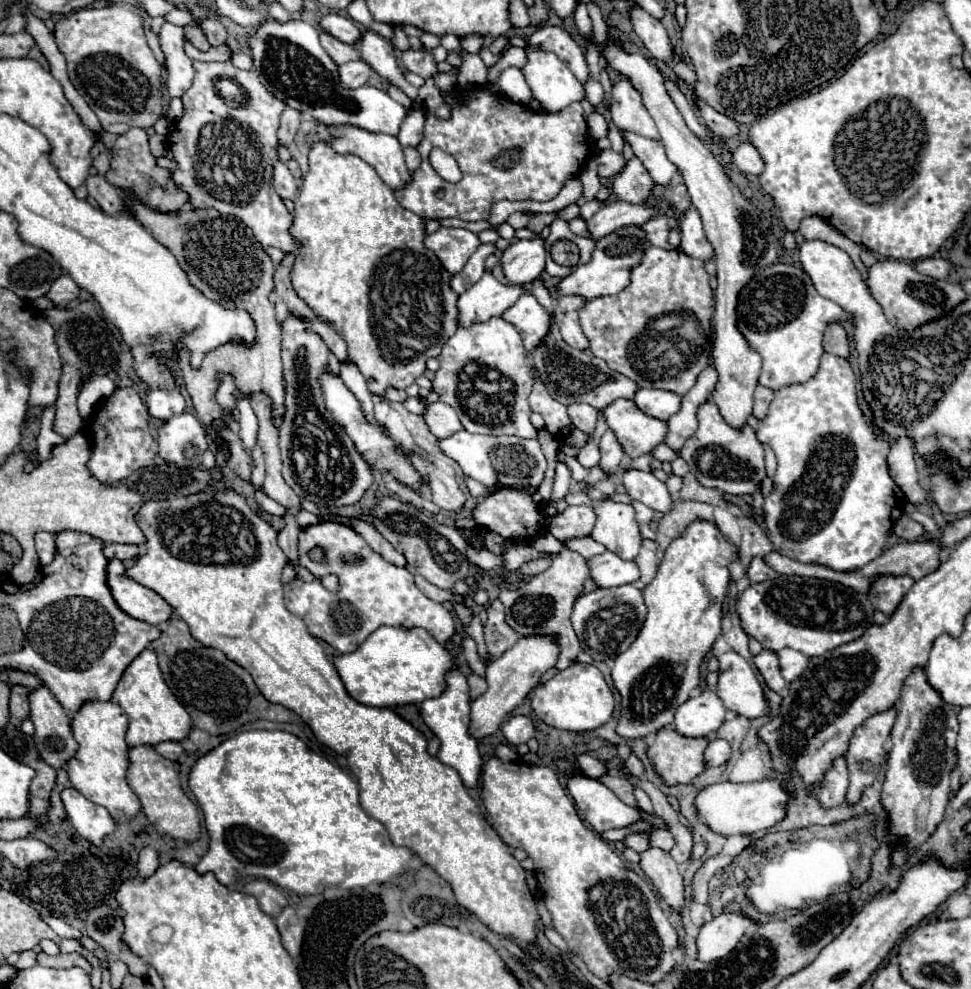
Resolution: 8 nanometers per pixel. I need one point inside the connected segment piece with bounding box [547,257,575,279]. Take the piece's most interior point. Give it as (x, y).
(554, 269)

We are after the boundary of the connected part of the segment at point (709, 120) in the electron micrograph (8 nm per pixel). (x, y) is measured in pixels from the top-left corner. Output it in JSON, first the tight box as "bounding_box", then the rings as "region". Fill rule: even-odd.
{"bounding_box":[699,105,739,139],"region":[[[699,105],[699,113],[703,117],[703,123],[709,127],[709,131],[717,139],[729,139],[729,137],[739,133],[739,127],[733,119],[717,113],[715,109],[709,109],[709,105]]]}

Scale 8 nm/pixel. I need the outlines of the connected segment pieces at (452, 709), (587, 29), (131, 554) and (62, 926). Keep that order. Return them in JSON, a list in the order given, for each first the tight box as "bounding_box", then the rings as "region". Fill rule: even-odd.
[{"bounding_box":[421,671,483,789],"region":[[[449,671],[447,675],[447,689],[437,699],[427,699],[421,703],[421,715],[425,723],[431,727],[431,731],[439,737],[441,749],[437,759],[449,767],[453,767],[467,789],[477,789],[483,769],[483,759],[479,753],[479,743],[475,737],[469,735],[469,685],[467,679],[461,675],[461,671]]]},{"bounding_box":[575,3,593,37],"region":[[[579,3],[577,9],[575,9],[575,25],[577,25],[577,29],[581,31],[583,37],[591,35],[593,27],[591,27],[591,19],[587,15],[587,5],[585,3]]]},{"bounding_box":[105,545,139,561],"region":[[[105,545],[105,555],[109,559],[121,559],[121,561],[135,561],[139,557],[139,547],[137,545]]]},{"bounding_box":[41,915,83,940],"region":[[[41,915],[41,917],[43,917],[43,921],[45,921],[61,939],[78,940],[83,935],[81,931],[71,927],[71,925],[67,925],[67,923],[61,921],[61,919],[55,919],[55,917],[51,917],[51,915]]]}]

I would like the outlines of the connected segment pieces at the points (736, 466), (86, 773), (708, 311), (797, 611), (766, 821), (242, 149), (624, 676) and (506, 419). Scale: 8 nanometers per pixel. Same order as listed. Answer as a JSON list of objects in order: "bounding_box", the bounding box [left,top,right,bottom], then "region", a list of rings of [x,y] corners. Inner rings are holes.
[{"bounding_box":[681,401,765,495],"region":[[[713,401],[701,405],[697,411],[699,429],[697,433],[683,445],[681,457],[689,463],[691,473],[705,485],[721,489],[731,495],[751,495],[765,479],[765,451],[755,431],[745,425],[741,429],[731,427],[721,417],[717,405]]]},{"bounding_box":[67,703,141,821],"region":[[[87,703],[83,705],[73,721],[71,729],[79,743],[77,755],[67,763],[67,773],[73,787],[89,801],[103,805],[117,821],[129,821],[141,811],[141,801],[127,783],[129,767],[129,747],[125,743],[125,733],[129,719],[117,703]]]},{"bounding_box":[579,247,713,395],"region":[[[649,247],[641,265],[631,273],[631,285],[619,295],[597,297],[587,301],[579,311],[581,327],[591,343],[591,353],[601,357],[611,369],[633,377],[639,387],[667,389],[685,395],[697,381],[697,375],[709,365],[711,353],[711,315],[713,315],[713,291],[709,287],[709,275],[701,261],[685,255],[683,251],[667,251]]]},{"bounding_box":[737,577,873,657],"region":[[[777,577],[763,583],[753,583],[737,601],[737,613],[747,635],[755,637],[765,649],[795,649],[807,657],[819,657],[839,645],[859,639],[873,625],[873,605],[865,595],[853,593],[853,589],[839,583],[813,579],[813,577]]]},{"bounding_box":[695,779,791,835],"region":[[[761,779],[753,783],[715,783],[699,791],[695,807],[703,821],[719,835],[737,835],[737,833],[757,833],[767,831],[779,821],[785,819],[787,803],[791,791],[781,779]]]},{"bounding_box":[169,59,301,253],"region":[[[231,59],[223,63],[193,61],[193,69],[195,69],[193,85],[181,97],[185,113],[169,133],[169,149],[173,153],[173,159],[179,163],[179,167],[173,171],[173,179],[177,181],[177,185],[181,185],[181,189],[189,193],[189,205],[193,209],[217,209],[219,213],[233,213],[253,231],[255,239],[263,247],[277,247],[285,253],[295,253],[301,247],[301,243],[295,241],[293,235],[289,233],[293,217],[287,211],[283,199],[277,197],[273,189],[273,165],[277,161],[277,147],[279,147],[277,129],[279,129],[279,115],[285,109],[285,103],[277,101],[261,85],[255,71],[237,69],[231,63]],[[219,79],[233,79],[239,87],[243,87],[245,101],[239,105],[227,103],[215,87]]]},{"bounding_box":[611,519,737,739],"region":[[[697,519],[667,547],[655,579],[645,587],[643,597],[649,609],[643,629],[627,651],[623,651],[611,669],[613,683],[623,699],[623,711],[619,717],[617,733],[627,739],[649,737],[653,731],[673,723],[677,705],[685,703],[701,683],[701,663],[713,649],[715,639],[721,635],[723,601],[729,591],[729,565],[737,561],[737,547],[719,531],[711,521]]]},{"bounding_box":[433,317,537,439],"region":[[[491,317],[485,323],[459,327],[443,345],[439,363],[441,367],[435,375],[433,391],[439,393],[443,403],[453,405],[469,433],[517,435],[527,439],[537,437],[537,429],[529,421],[531,409],[527,403],[533,379],[529,377],[529,361],[521,335],[513,323],[505,321],[503,317]],[[475,379],[495,379],[495,393],[479,391]],[[503,395],[511,395],[511,407],[503,403]]]}]

